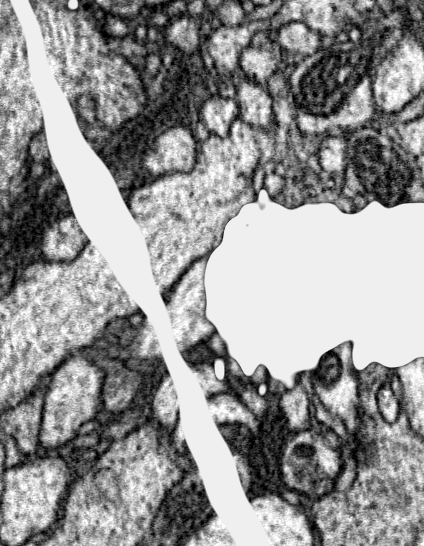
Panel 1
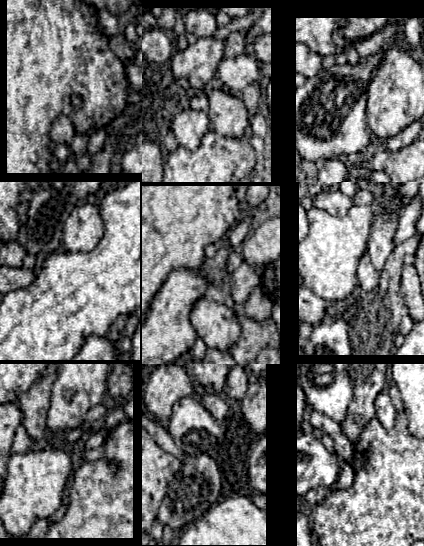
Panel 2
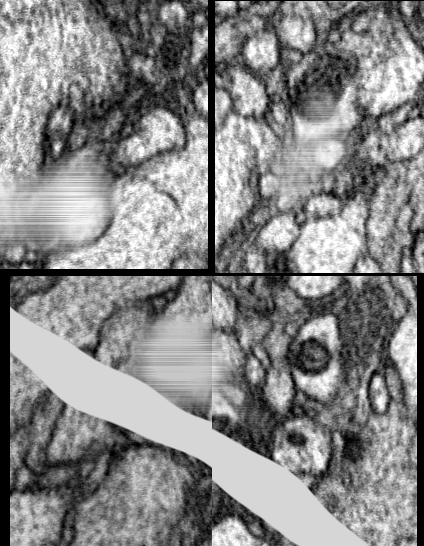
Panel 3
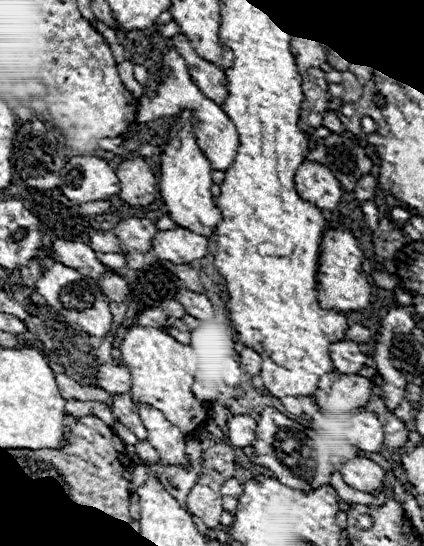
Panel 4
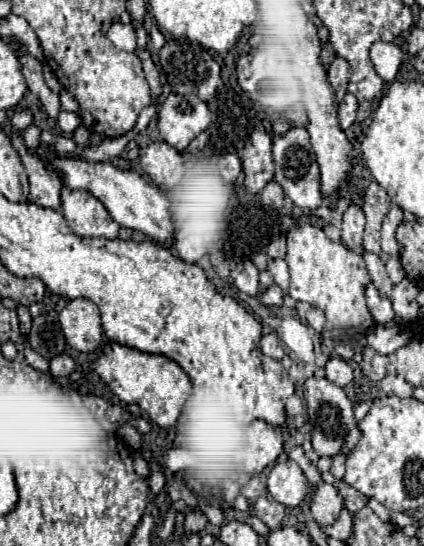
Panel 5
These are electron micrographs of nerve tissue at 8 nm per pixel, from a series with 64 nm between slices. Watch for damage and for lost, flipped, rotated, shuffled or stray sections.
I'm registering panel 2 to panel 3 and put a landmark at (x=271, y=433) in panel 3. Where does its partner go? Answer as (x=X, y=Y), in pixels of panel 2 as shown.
(x=248, y=448)

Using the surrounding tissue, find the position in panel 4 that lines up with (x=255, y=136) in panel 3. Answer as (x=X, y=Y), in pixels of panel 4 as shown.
(x=298, y=375)

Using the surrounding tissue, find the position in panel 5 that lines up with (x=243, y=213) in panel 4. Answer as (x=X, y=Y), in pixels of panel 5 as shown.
(x=143, y=274)

